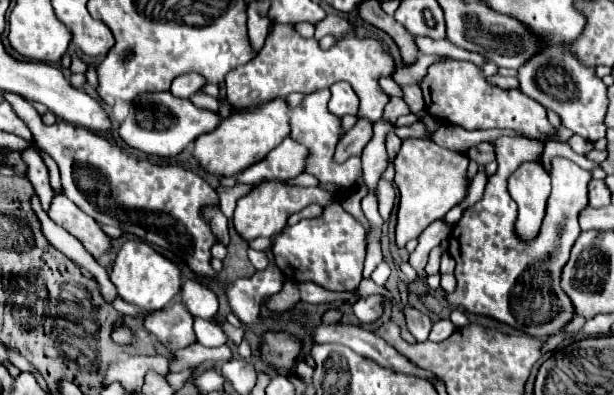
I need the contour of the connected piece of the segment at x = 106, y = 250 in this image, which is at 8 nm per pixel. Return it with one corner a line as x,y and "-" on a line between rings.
64,194
53,198
48,216
55,224
71,232
95,260
111,254
111,236
107,236
97,220
85,216
85,212

